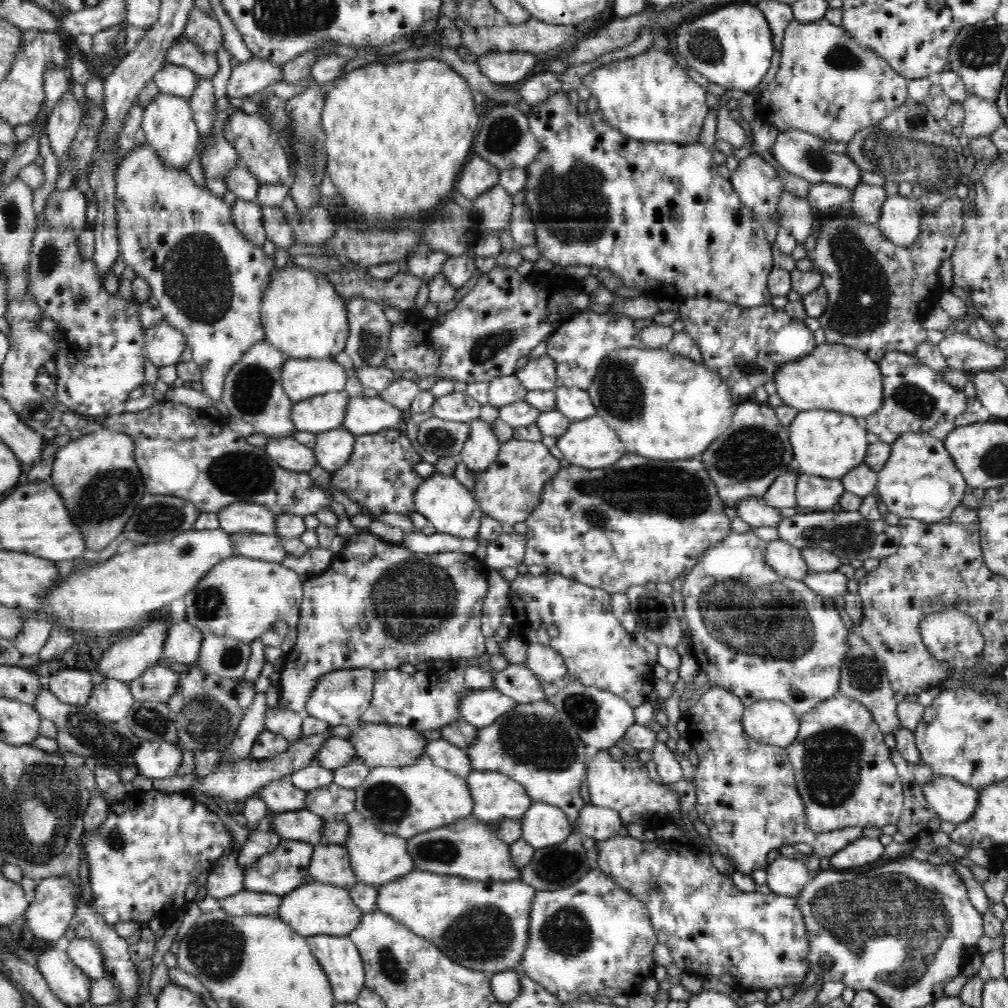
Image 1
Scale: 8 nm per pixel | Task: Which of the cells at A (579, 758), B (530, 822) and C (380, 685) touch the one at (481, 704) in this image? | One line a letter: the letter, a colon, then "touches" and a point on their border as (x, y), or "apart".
A: touches (498, 716)
B: apart
C: touches (469, 690)

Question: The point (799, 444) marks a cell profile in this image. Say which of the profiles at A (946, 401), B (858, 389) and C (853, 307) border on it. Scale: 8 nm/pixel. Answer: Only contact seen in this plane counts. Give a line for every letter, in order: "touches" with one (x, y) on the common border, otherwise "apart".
A: touches (865, 426)
B: touches (833, 410)
C: apart

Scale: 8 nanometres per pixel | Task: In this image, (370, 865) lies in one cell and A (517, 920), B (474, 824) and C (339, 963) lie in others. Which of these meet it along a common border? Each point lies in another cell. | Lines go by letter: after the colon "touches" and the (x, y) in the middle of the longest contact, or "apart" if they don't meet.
A: touches (396, 879)
B: touches (410, 854)
C: apart

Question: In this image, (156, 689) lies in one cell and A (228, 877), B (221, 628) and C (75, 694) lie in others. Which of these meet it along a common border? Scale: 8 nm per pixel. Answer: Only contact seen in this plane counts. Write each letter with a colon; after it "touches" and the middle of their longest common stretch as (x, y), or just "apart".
A: apart
B: apart
C: apart

